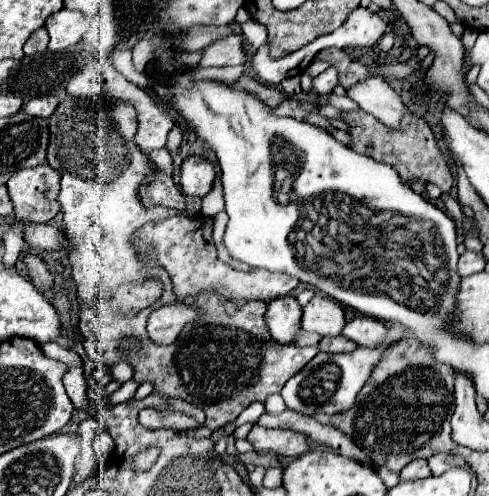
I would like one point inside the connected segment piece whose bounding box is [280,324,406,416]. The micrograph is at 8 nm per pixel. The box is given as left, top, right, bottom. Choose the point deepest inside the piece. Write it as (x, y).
(329, 383)

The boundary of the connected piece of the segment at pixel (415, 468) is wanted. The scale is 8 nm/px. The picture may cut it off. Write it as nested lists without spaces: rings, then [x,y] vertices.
[[[412,460],[406,468],[402,468],[400,478],[402,480],[416,480],[416,478],[428,478],[432,472],[428,468],[426,460]]]

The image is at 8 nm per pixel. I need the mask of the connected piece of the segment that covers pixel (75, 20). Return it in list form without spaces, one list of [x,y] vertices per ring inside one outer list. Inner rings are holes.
[[[62,8],[60,12],[46,18],[44,28],[48,30],[48,36],[50,36],[48,50],[62,52],[74,46],[82,38],[82,34],[88,30],[88,20],[80,12]]]

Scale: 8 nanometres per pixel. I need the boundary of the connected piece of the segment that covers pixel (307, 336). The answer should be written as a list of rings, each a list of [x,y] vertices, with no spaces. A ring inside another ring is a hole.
[[[298,332],[298,336],[294,338],[294,344],[298,346],[316,346],[320,342],[320,336],[316,332]]]

